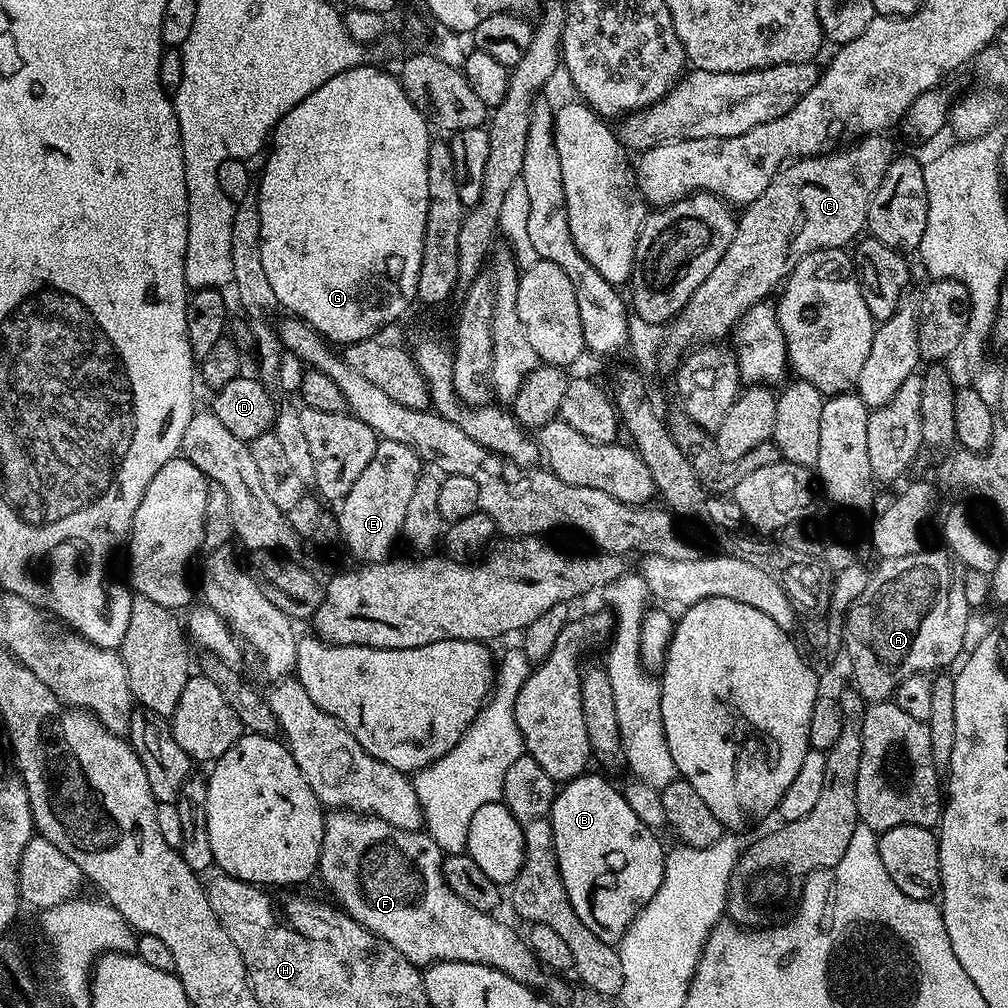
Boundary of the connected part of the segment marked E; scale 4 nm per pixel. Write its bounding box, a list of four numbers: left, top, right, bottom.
[334,440,422,564]

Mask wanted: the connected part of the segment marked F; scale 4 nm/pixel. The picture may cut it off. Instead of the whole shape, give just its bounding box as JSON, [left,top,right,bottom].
[318,810,542,985]

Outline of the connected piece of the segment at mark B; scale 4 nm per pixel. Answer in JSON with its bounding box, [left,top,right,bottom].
[552,775,666,946]

